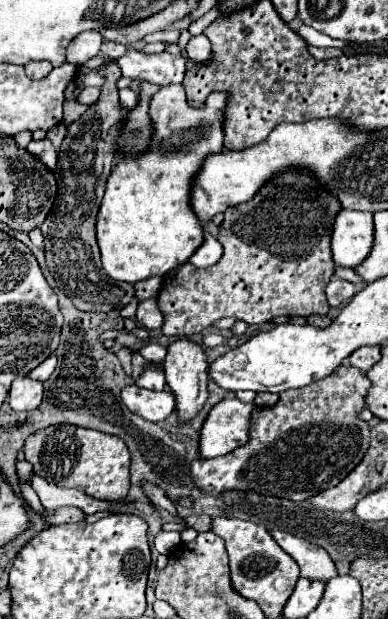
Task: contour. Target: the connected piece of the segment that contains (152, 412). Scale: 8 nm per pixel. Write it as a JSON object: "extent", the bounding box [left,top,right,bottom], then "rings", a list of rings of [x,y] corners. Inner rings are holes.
{"extent":[121,385,175,421],"rings":[[[129,385],[121,391],[121,399],[127,409],[147,421],[163,421],[175,409],[175,397],[169,391],[149,391],[137,385]]]}

